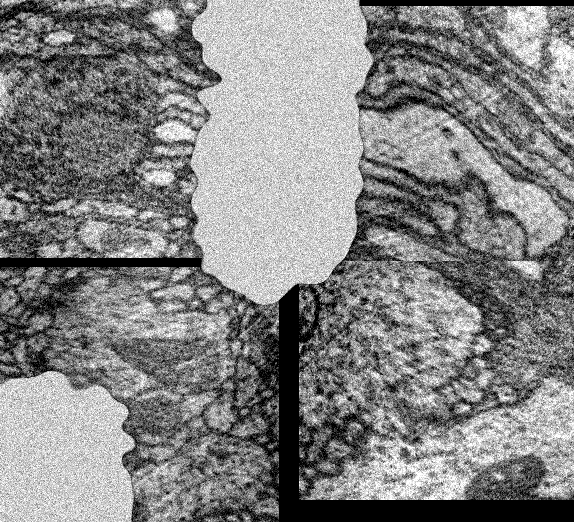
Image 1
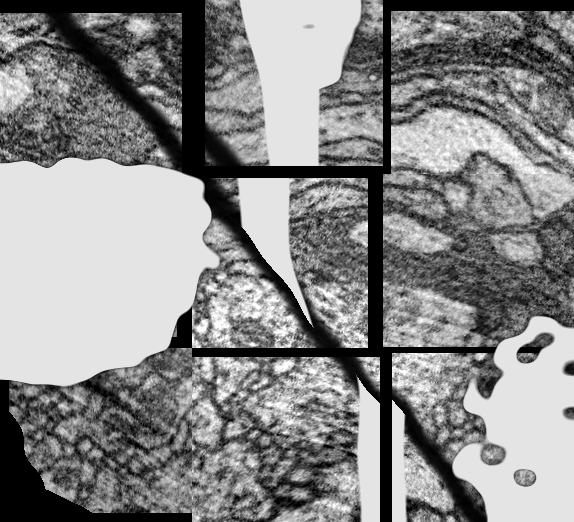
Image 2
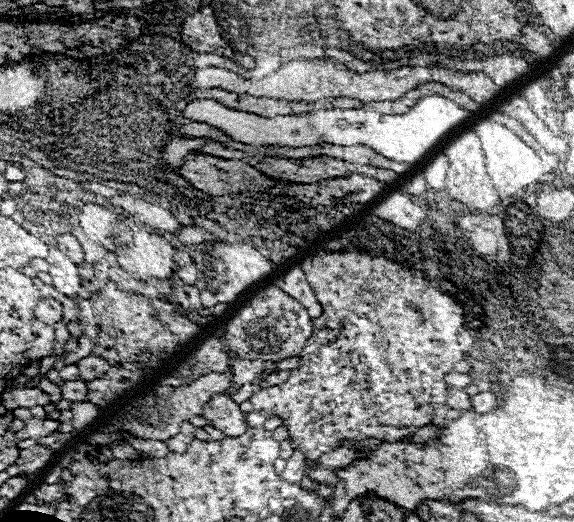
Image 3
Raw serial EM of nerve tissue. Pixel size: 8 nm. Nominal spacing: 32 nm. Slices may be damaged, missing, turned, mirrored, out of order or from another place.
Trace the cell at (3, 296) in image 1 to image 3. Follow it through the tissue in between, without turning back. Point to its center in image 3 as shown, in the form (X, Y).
(51, 311)

